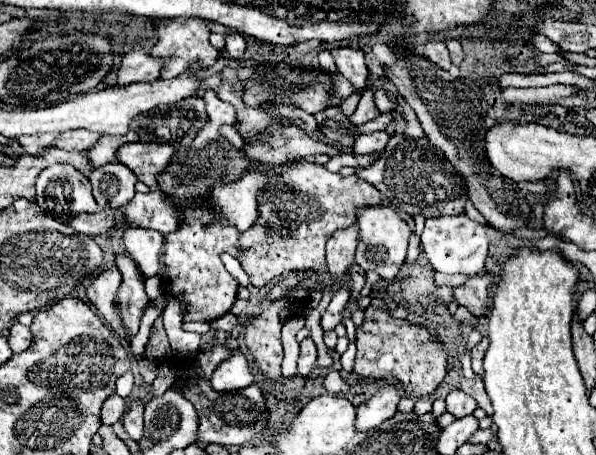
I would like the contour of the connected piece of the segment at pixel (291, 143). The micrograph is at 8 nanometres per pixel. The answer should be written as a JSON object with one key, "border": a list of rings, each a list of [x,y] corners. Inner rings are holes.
{"border":[[[222,78],[222,84],[218,88],[212,88],[222,100],[230,102],[234,108],[236,108],[236,116],[238,116],[238,122],[236,126],[240,126],[240,136],[244,138],[246,146],[244,146],[244,154],[252,160],[252,162],[260,162],[264,166],[280,166],[280,164],[286,164],[290,160],[296,160],[296,158],[312,158],[316,154],[328,154],[328,156],[336,156],[338,150],[332,148],[332,146],[326,146],[324,142],[320,140],[314,140],[310,134],[302,132],[300,128],[294,128],[294,126],[288,126],[288,124],[274,124],[274,118],[266,112],[262,112],[260,108],[250,108],[242,102],[242,96],[236,94],[232,90],[232,86],[228,84],[228,80]]]}

